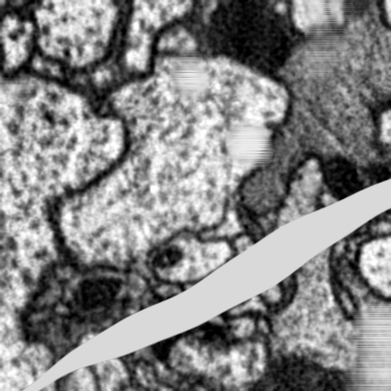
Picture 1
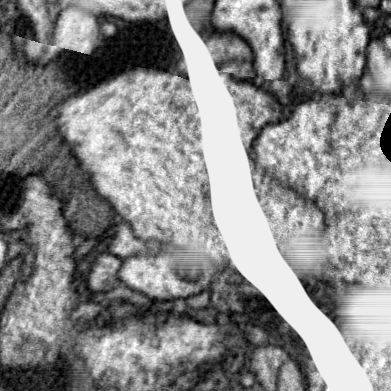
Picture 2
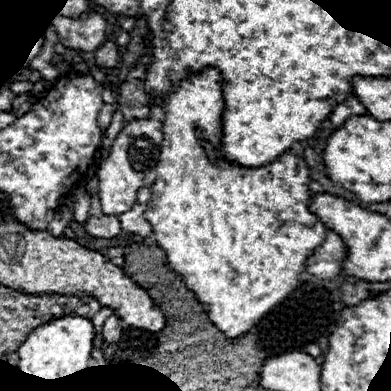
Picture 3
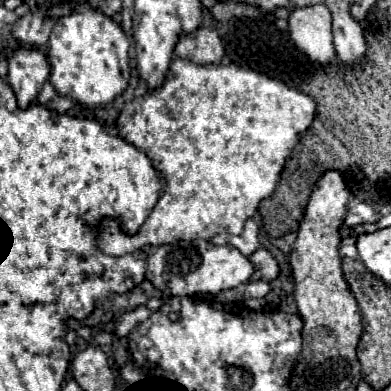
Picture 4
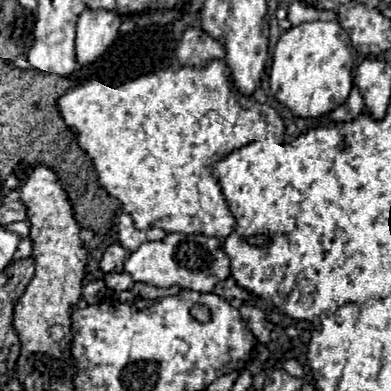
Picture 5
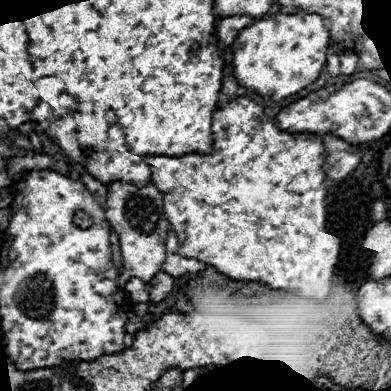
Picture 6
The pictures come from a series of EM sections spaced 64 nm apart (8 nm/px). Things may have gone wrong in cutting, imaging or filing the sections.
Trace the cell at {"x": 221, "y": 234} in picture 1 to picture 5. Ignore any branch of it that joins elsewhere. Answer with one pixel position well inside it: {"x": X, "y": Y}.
{"x": 129, "y": 239}

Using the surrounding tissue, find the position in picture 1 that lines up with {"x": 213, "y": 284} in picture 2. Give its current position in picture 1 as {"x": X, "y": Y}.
{"x": 143, "y": 270}

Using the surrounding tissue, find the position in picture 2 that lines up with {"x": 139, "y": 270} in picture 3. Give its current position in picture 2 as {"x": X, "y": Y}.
{"x": 75, "y": 219}

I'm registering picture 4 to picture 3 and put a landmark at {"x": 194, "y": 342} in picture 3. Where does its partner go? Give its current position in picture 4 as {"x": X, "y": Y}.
{"x": 329, "y": 135}

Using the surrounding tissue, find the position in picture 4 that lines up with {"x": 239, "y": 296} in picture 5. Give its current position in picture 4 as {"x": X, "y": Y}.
{"x": 139, "y": 300}

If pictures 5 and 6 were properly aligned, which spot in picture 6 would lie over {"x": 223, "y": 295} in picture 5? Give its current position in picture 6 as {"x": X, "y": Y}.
{"x": 92, "y": 191}

